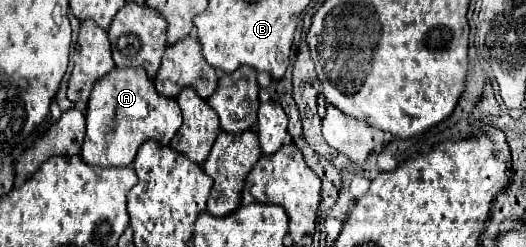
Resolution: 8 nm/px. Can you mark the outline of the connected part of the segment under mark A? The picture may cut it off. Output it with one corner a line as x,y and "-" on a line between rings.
115,68
97,80
91,90
85,120
87,132
81,158
93,166
129,166
143,142
155,140
167,146
183,122
177,102
157,94
153,82
141,68

